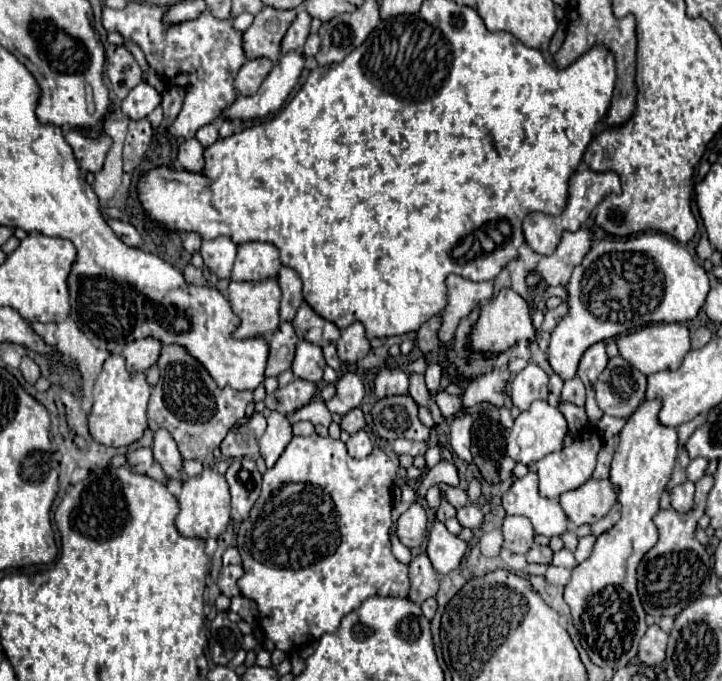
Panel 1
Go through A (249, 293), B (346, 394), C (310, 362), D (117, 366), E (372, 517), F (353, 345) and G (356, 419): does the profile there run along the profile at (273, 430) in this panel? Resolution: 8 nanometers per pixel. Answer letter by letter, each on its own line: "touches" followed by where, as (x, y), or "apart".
A: apart
B: apart
C: apart
D: apart
E: touches (281, 454)
F: apart
G: apart

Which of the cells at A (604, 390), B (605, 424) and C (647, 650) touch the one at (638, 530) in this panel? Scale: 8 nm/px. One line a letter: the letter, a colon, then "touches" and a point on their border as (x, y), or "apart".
A: touches (636, 408)
B: touches (622, 427)
C: touches (638, 643)

